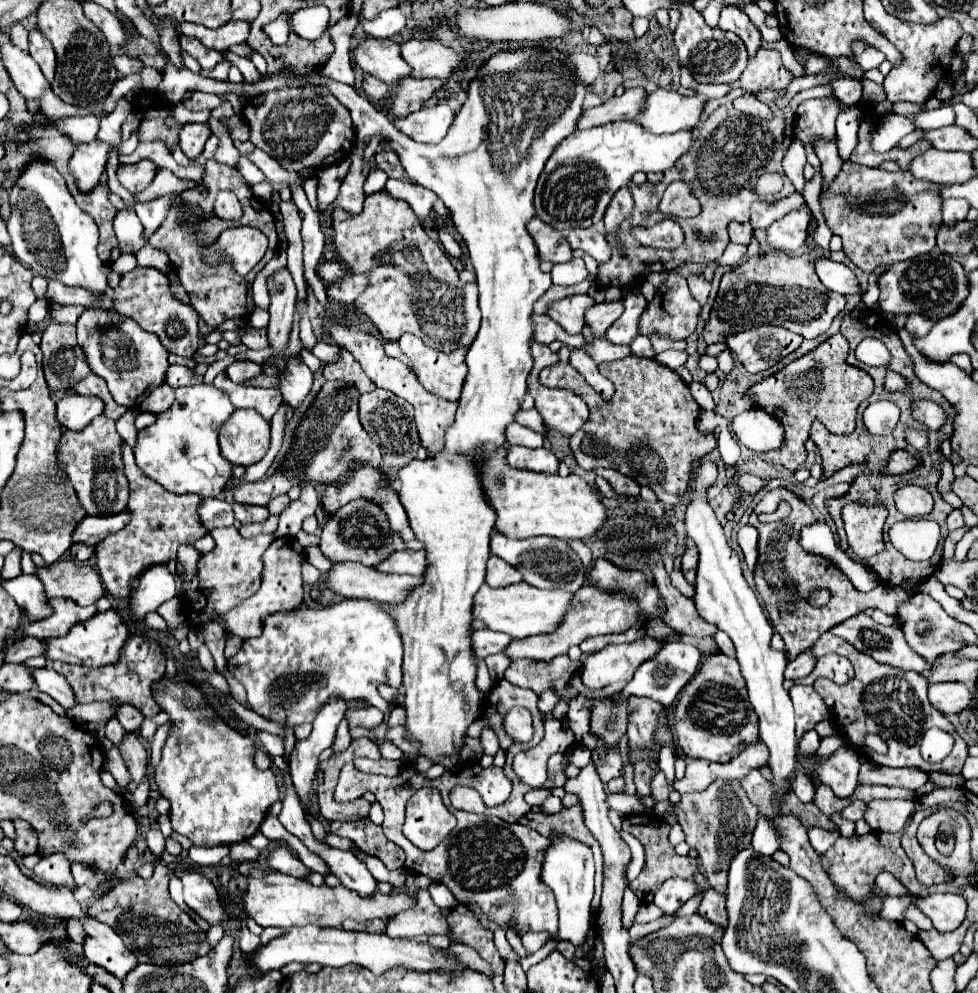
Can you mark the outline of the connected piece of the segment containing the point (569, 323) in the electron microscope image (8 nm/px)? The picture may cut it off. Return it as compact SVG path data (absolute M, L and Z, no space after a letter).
M572 295L548 305L546 315L562 325L570 335L576 335L584 327L584 311L596 301L590 295Z

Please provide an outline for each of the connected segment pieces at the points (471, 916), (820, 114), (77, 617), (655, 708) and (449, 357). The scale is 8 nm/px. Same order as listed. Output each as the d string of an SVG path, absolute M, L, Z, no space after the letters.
M458 905L456 909L450 911L446 917L448 921L448 931L450 931L450 941L454 943L464 943L472 949L478 951L478 955L490 963L494 975L502 975L504 971L504 961L500 959L494 943L492 943L492 931L486 929L476 913L468 905Z
M834 97L808 99L796 111L794 135L804 143L814 137L832 139L836 135L834 121L840 111L840 103Z
M50 599L48 605L52 605L52 617L46 617L44 621L28 621L28 617L24 617L24 611L20 613L20 629L16 629L16 633L12 633L10 639L26 639L26 637L62 637L70 631L70 627L74 623L86 621L88 617L92 617L96 613L96 607L80 607L76 603L72 603L70 599Z
M628 697L628 739L630 747L650 747L658 749L652 743L652 733L656 727L656 717L664 707L646 697Z
M404 333L404 337L400 337L398 343L400 343L402 353L410 361L414 375L424 385L424 389L428 389L428 393L432 393L436 397L444 397L448 401L458 401L460 389L462 389L462 383L464 383L464 377L466 377L466 365L464 365L464 355L468 351L466 347L460 347L452 353L442 353L442 351L436 351L436 349L424 345L424 341L420 341L418 337L408 335L408 333Z

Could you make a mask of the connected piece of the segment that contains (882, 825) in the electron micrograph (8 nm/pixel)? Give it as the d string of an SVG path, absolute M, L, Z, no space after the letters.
M875 799L866 805L864 819L868 825L874 825L872 827L874 831L896 833L902 831L912 811L914 811L914 801Z

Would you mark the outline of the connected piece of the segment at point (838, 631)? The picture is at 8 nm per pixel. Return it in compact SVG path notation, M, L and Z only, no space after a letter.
M858 613L856 617L852 617L852 619L836 625L832 629L832 633L838 635L838 637L842 637L844 641L848 641L850 645L854 645L858 651L868 653L874 661L880 661L884 665L892 665L892 667L898 667L898 669L904 669L904 671L916 671L916 673L928 673L930 671L930 663L926 663L920 655L916 655L908 647L908 643L904 639L904 633L902 633L900 627L882 627L882 625L874 623L872 617L866 615L866 613Z

